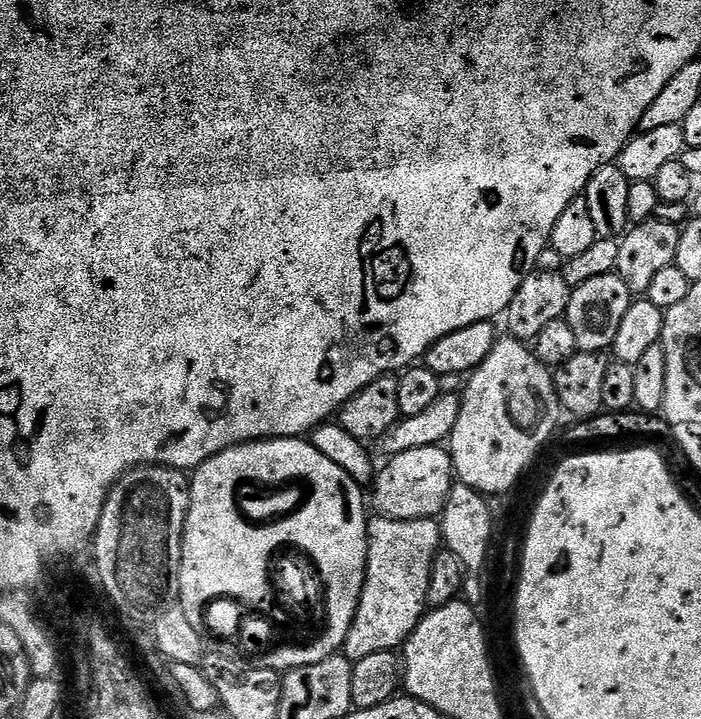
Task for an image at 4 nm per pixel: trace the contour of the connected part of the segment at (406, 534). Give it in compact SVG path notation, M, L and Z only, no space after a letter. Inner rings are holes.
M381 515L369 519L364 589L344 639L344 657L355 662L370 654L391 652L403 645L424 617L432 563L441 548L440 526L435 519L391 520Z

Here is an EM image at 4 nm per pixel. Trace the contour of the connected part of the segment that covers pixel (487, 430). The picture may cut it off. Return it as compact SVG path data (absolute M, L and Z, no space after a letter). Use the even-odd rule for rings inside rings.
M497 339L490 354L486 354L483 362L473 368L467 377L459 397L460 413L452 423L452 434L446 441L446 447L452 453L455 479L485 497L513 491L511 488L519 482L520 475L531 466L532 459L539 454L544 444L544 435L552 424L548 412L561 411L556 387L552 385L553 373L542 362L538 362L535 351L525 341L507 339Z

